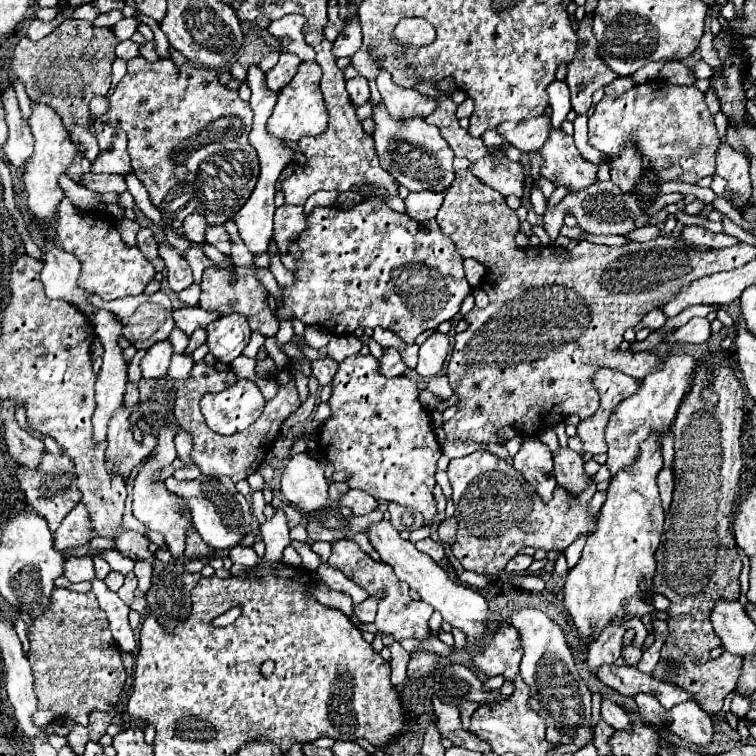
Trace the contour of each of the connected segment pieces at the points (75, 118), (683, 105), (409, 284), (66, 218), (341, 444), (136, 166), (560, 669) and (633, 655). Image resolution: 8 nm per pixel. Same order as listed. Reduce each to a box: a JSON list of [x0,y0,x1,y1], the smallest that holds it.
[[13,19,117,161],[589,79,723,183],[275,199,471,345],[57,199,155,299],[317,355,441,525],[93,55,259,225],[511,609,593,747],[623,641,645,667]]

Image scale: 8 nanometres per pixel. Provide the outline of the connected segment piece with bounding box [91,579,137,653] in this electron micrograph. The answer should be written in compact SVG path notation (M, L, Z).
M93 579L93 593L97 595L99 599L99 605L101 609L107 613L107 621L109 621L109 627L113 631L113 637L117 641L117 645L131 653L135 649L135 637L133 637L133 629L129 625L129 607L119 599L117 593L109 591L107 585L101 581L101 579Z

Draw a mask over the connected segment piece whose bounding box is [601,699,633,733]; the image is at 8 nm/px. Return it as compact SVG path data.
M603 701L601 703L601 717L607 725L611 725L613 729L619 729L619 731L633 731L633 721L627 717L625 709L623 707L617 707L613 705L611 701Z

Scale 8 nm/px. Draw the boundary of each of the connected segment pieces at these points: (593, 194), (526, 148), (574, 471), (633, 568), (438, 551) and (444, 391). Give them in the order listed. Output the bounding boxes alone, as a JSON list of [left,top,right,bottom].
[[543,181,643,243],[497,115,551,153],[553,447,591,495],[565,435,663,639],[415,537,445,561],[429,375,453,399]]

